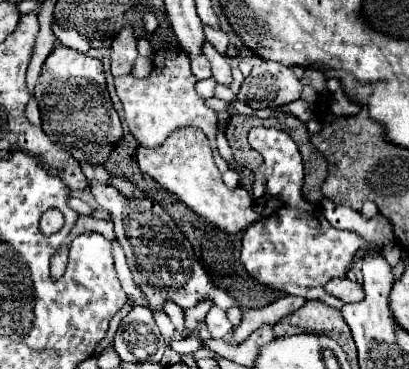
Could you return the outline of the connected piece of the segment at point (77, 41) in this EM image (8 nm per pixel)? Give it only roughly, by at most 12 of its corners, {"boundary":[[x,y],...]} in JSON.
{"boundary":[[52,19],[52,31],[62,45],[88,53],[86,39],[74,29],[62,29]]}

